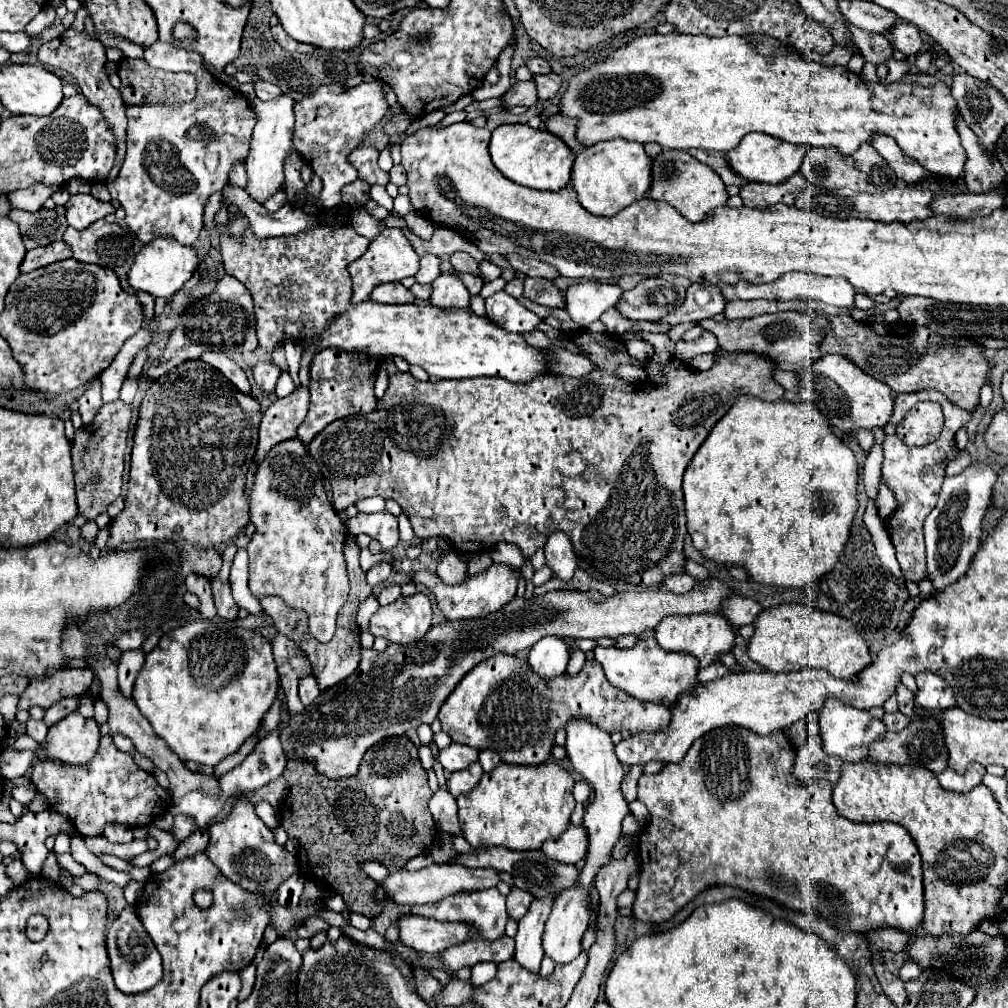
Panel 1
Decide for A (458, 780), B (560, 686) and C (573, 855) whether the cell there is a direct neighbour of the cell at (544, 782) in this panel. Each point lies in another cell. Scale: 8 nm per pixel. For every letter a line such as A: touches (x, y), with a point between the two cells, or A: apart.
A: touches (472, 788)
B: touches (524, 764)
C: touches (555, 838)

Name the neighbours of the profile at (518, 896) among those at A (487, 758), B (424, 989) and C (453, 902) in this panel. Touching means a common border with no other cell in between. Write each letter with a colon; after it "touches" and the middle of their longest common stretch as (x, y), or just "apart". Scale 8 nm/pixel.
A: apart
B: apart
C: touches (506, 907)

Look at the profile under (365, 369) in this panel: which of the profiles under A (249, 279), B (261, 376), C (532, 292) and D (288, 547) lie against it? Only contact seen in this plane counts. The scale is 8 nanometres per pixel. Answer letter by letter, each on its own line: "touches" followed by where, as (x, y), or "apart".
A: touches (344, 351)
B: apart
C: apart
D: touches (301, 440)

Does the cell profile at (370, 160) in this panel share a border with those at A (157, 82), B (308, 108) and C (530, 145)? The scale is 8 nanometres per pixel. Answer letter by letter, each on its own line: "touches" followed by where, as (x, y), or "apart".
A: apart
B: touches (351, 163)
C: apart

